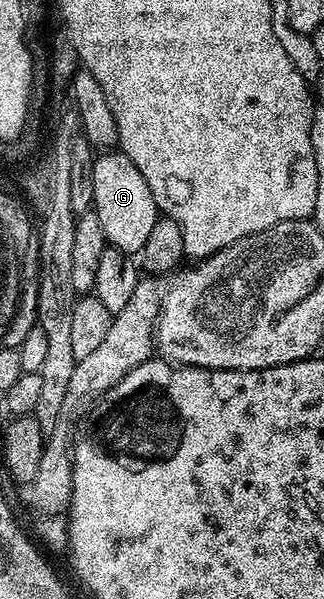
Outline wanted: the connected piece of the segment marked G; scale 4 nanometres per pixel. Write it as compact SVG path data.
M119 150L97 154L94 158L94 201L92 206L102 225L105 240L115 250L125 253L143 252L158 218L158 208L146 177L138 173L138 165Z

